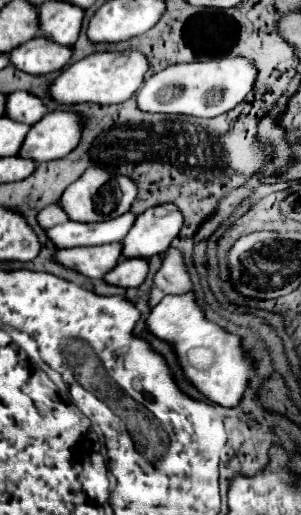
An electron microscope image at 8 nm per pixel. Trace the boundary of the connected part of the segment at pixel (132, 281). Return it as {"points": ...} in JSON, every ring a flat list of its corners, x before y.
{"points":[[124,258,102,280,112,284,112,286,120,286,120,288,136,288,146,280,146,274,148,274,148,262,146,260]]}

